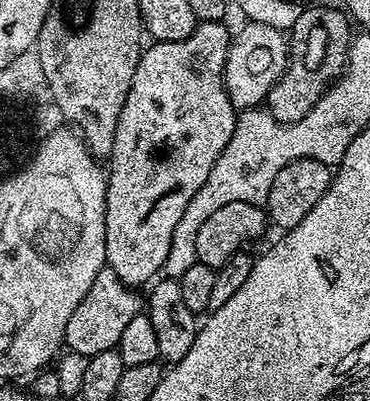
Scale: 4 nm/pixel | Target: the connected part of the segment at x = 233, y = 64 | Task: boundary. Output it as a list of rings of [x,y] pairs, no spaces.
[[[246,22],[241,32],[232,36],[225,62],[225,88],[233,106],[238,109],[260,108],[266,102],[285,66],[290,61],[286,32],[271,25]]]

